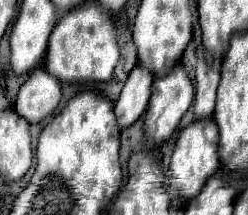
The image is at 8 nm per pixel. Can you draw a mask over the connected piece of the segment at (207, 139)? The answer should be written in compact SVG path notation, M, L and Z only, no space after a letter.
M200 119L184 127L176 139L176 149L172 153L170 171L174 185L180 187L184 199L192 199L202 191L202 185L212 177L220 167L218 161L218 127L212 119Z

